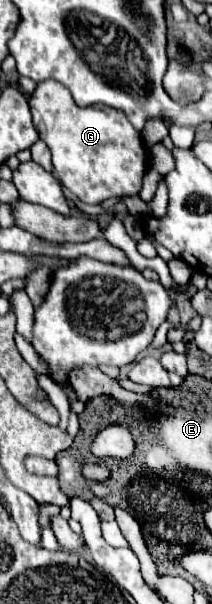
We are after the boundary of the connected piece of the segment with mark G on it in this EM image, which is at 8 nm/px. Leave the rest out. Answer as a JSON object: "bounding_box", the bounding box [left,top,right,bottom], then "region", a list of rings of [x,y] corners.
{"bounding_box":[29,79,151,205],"region":[[[51,79],[37,85],[29,97],[29,107],[39,137],[51,149],[57,175],[81,203],[99,205],[111,197],[139,195],[151,155],[123,111],[105,105],[77,107],[69,89]]]}

